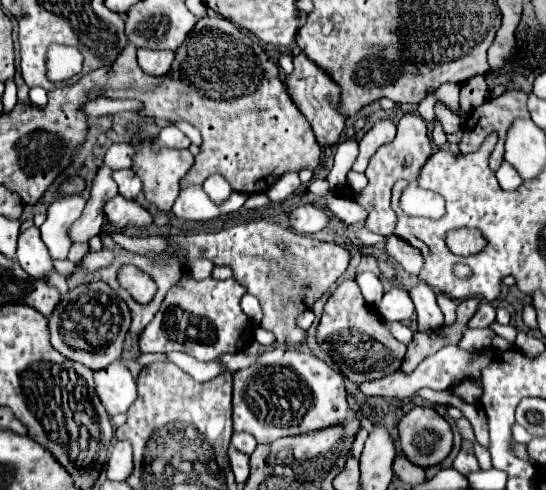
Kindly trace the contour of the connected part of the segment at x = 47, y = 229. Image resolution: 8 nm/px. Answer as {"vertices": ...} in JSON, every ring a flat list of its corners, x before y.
{"vertices":[[80,194,60,196,48,206,48,216,46,222,40,226,40,232,54,260,66,260,68,250,72,246,68,238,68,228,80,218,84,206,86,198]]}

